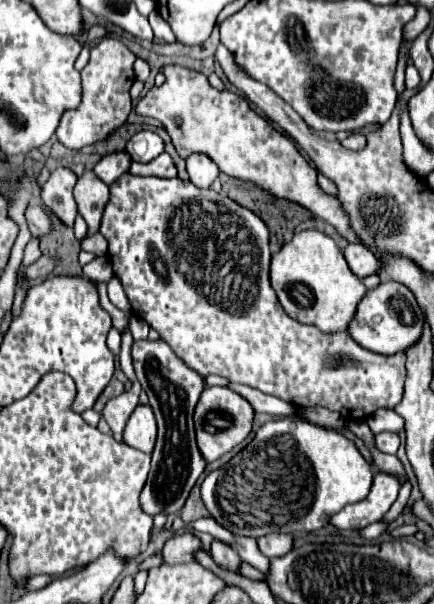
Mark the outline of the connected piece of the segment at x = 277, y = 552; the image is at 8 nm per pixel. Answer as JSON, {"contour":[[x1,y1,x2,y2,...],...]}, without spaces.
{"contour":[[268,534,258,538,258,548,264,556,276,558,292,550,292,534]]}

